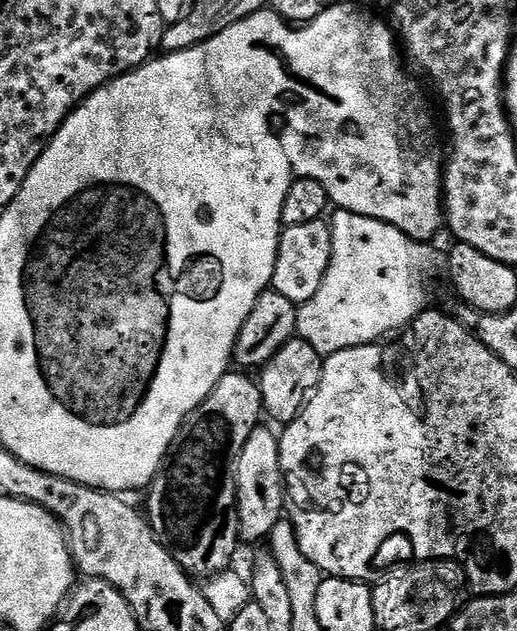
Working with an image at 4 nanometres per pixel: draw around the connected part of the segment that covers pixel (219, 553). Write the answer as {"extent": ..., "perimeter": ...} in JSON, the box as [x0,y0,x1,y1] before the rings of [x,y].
{"extent":[145,371,263,579],"perimeter":[[[228,371],[211,394],[184,419],[165,459],[159,464],[157,475],[151,480],[145,516],[169,555],[173,555],[192,578],[210,579],[232,568],[235,548],[241,545],[235,502],[235,456],[245,447],[245,439],[249,439],[251,432],[260,428],[259,417],[263,416],[263,400],[256,378],[243,371]]]}

